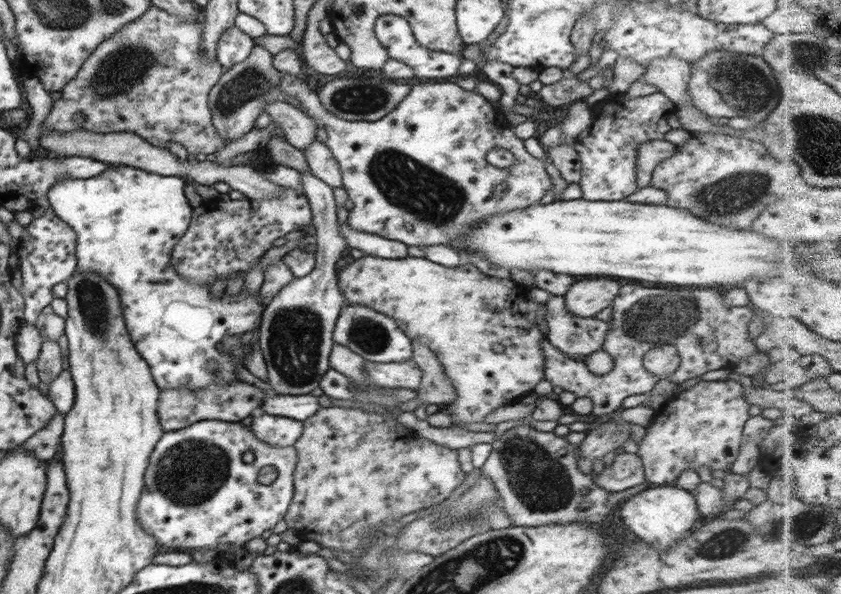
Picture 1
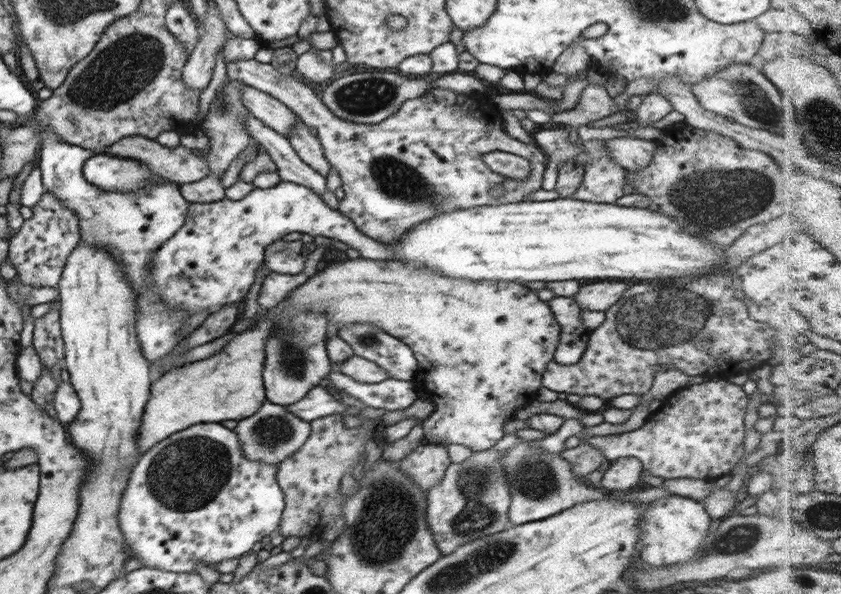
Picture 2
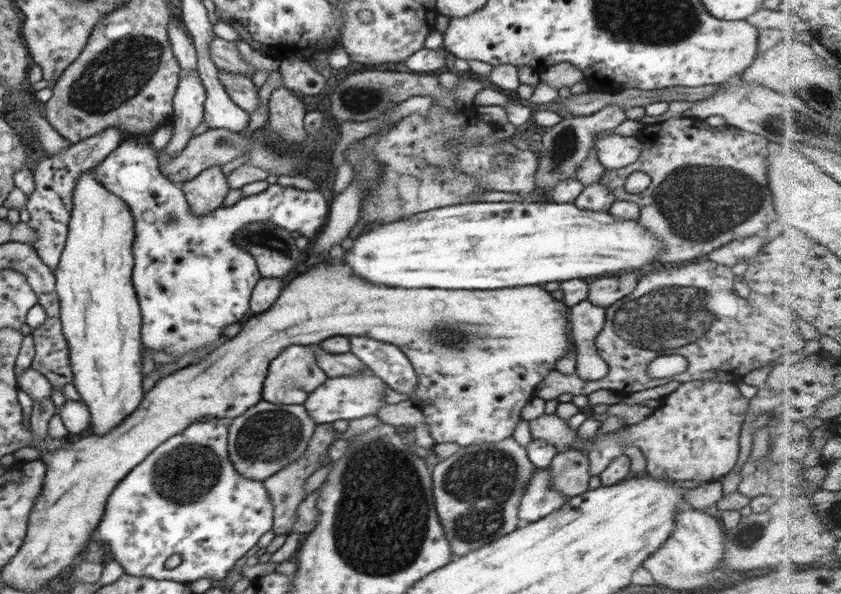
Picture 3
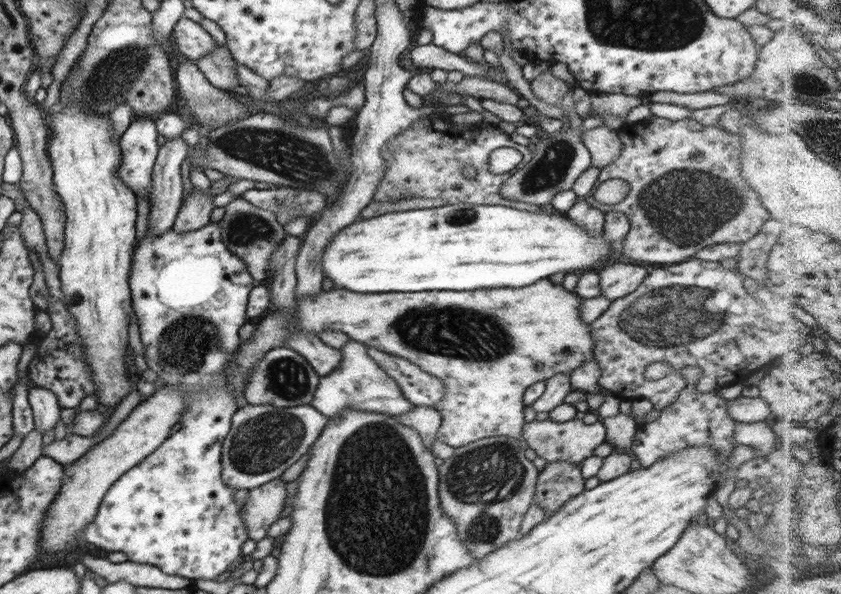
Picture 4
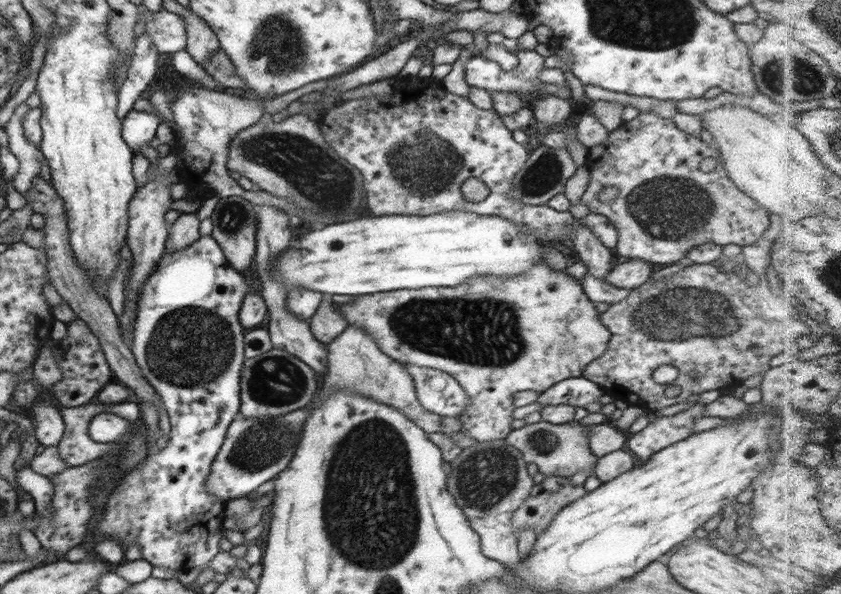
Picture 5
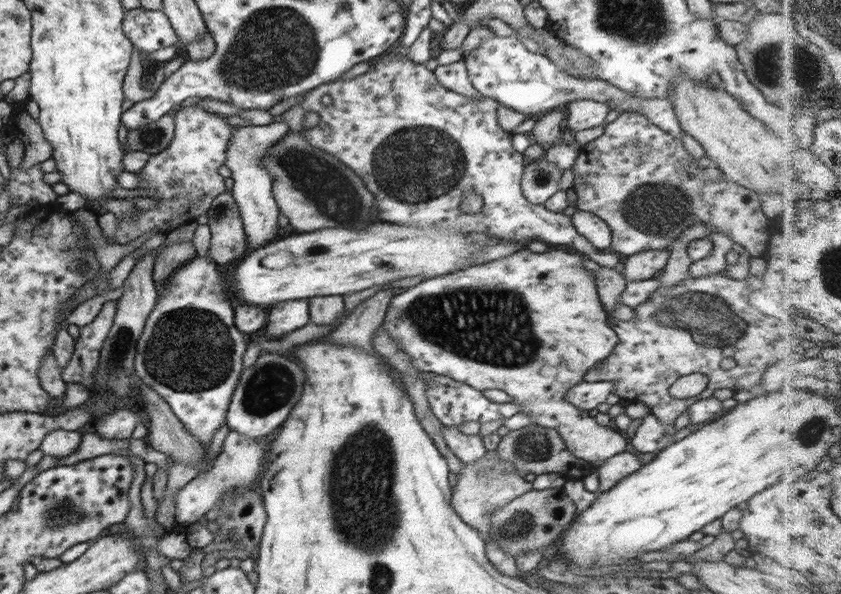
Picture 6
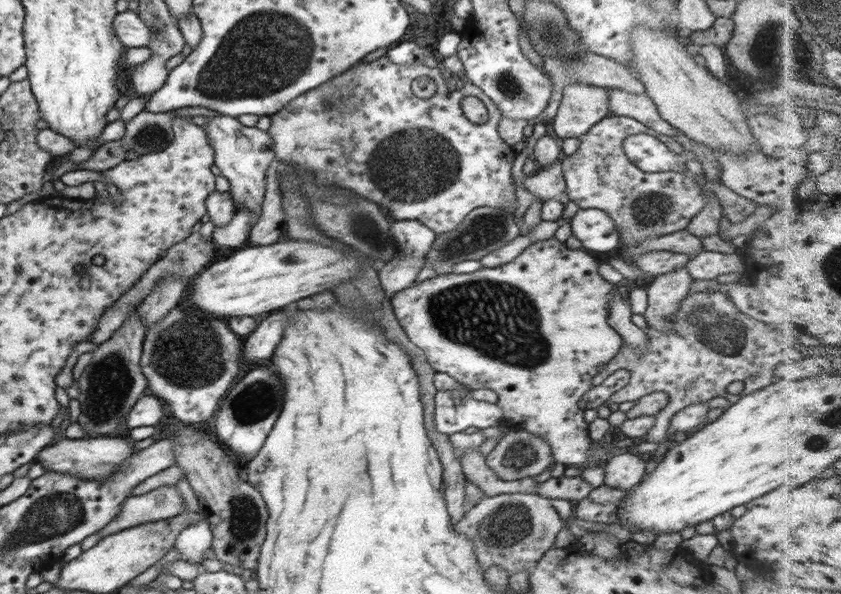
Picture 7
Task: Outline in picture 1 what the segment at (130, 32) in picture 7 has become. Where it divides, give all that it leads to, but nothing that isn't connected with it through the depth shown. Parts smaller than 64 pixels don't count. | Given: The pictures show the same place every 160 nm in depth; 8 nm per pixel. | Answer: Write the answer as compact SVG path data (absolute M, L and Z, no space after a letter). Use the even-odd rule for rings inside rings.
M282 73L277 87L290 98L295 98L304 114L326 130L325 144L340 167L347 198L354 204L349 210L347 223L358 232L395 241L403 239L408 246L458 246L458 236L468 232L470 226L476 226L495 214L536 205L553 188L545 169L546 160L526 151L524 141L515 136L514 128L506 124L500 111L479 92L464 90L452 82L416 84L390 114L374 122L342 120L334 116L324 108L316 91L298 76ZM495 147L510 151L517 162L504 169L492 166L485 156ZM495 184L507 184L508 189L500 197L494 197Z

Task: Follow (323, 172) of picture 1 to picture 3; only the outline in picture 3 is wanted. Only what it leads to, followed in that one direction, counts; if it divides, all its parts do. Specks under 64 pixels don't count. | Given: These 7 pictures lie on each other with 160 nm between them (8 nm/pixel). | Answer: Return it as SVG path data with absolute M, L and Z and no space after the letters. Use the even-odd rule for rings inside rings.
M286 87L274 88L268 102L269 120L266 125L269 130L290 144L302 146L307 143L309 135L304 129L304 103L292 95Z

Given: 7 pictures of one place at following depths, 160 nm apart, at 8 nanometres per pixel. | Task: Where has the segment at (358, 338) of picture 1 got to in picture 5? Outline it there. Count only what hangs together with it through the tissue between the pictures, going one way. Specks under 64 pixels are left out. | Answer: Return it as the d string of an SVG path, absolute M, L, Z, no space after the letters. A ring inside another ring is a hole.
M403 365L412 375L417 399L425 409L441 417L458 417L463 413L470 397L454 377L441 370Z

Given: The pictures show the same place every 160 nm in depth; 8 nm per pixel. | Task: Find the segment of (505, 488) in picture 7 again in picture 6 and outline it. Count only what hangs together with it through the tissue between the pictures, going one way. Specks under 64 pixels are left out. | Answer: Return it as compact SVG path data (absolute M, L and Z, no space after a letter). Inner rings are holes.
M443 426L444 440L463 464L480 460L487 450L482 436L464 434L456 426Z

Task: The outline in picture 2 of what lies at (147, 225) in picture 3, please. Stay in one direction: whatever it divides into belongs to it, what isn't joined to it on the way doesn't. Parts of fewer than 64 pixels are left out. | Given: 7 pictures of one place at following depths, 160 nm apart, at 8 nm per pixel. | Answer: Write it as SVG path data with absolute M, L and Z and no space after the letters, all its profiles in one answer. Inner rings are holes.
M104 152L89 157L84 163L83 175L90 184L106 192L132 192L168 181L153 173L142 161ZM280 181L272 188L254 188L241 200L225 198L218 202L189 203L184 224L156 250L151 258L151 284L157 288L159 298L167 304L171 312L187 312L196 314L202 310L210 313L218 312L223 306L238 304L250 290L256 280L256 273L263 264L265 246L274 239L282 239L290 232L311 234L334 238L348 244L360 252L360 257L370 260L390 260L390 243L382 243L366 236L357 229L355 223L340 211L332 209L324 203L319 194L305 186L292 182Z

